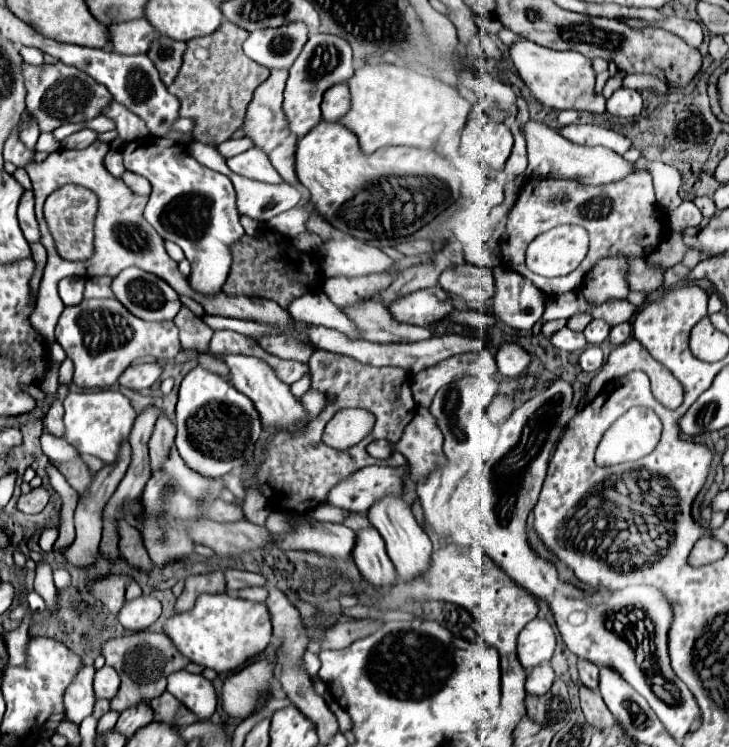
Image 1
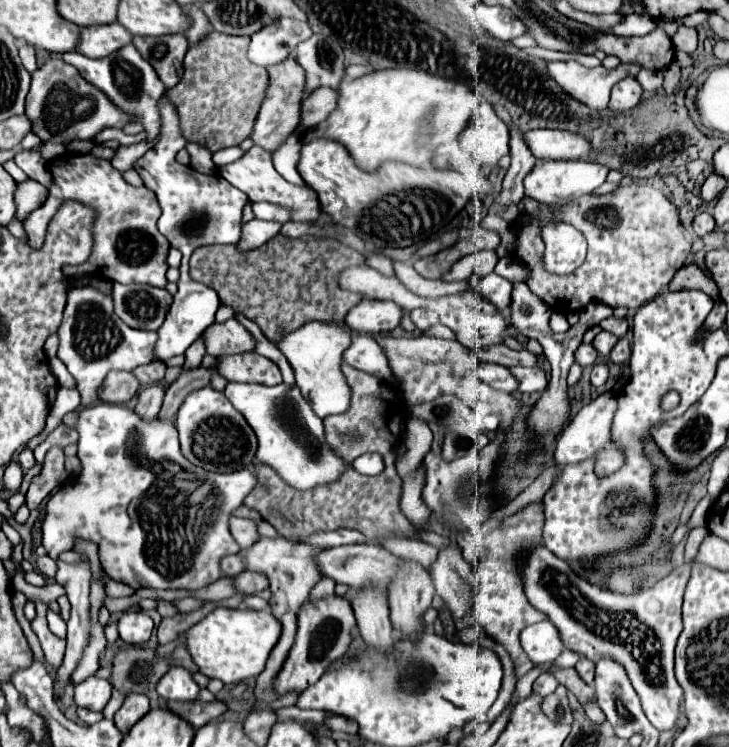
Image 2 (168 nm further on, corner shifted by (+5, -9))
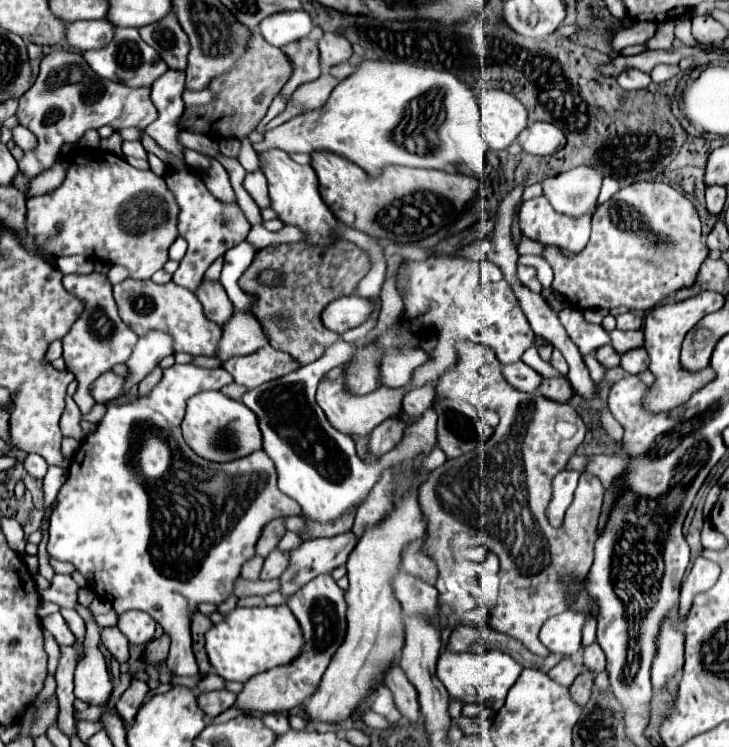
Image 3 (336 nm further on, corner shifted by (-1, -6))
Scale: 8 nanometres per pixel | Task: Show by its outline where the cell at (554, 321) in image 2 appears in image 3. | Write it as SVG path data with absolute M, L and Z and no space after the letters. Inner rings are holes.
M564 307L562 311L558 311L560 323L564 325L568 337L576 343L576 347L580 349L582 355L594 353L598 347L608 345L608 333L600 327L600 325L592 325L582 317L580 309L574 307Z

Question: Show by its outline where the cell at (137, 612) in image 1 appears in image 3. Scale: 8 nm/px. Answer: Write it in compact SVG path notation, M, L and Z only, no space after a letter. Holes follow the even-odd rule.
M126 611L118 617L118 629L134 645L142 645L154 639L156 621L144 611Z

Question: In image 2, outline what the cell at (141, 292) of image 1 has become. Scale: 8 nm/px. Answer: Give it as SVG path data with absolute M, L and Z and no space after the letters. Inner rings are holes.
M114 284L112 296L120 320L140 330L158 330L172 304L168 290L148 284Z

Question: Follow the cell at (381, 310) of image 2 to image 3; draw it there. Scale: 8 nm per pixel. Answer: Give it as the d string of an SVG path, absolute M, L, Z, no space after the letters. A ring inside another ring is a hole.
M358 295L340 297L324 309L324 325L330 331L344 333L348 329L354 329L366 323L374 311L376 311L374 301L366 297L358 297Z

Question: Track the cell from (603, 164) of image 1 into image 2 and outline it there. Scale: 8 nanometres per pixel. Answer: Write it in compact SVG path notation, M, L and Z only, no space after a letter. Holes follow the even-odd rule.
M546 160L534 166L534 170L524 178L524 188L526 196L546 202L546 204L558 204L562 202L572 202L574 198L580 198L584 194L590 194L594 188L598 188L606 180L608 168L594 164L594 162L584 162L584 160Z

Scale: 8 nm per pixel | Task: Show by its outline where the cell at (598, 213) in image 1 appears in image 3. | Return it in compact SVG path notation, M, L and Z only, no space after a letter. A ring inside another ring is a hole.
M640 181L620 189L606 203L598 205L592 215L592 241L574 257L564 257L558 247L546 245L542 257L554 269L552 289L570 301L572 307L614 309L626 305L632 311L650 311L670 293L688 287L696 279L700 263L706 259L708 247L702 241L700 219L694 203L666 183Z

